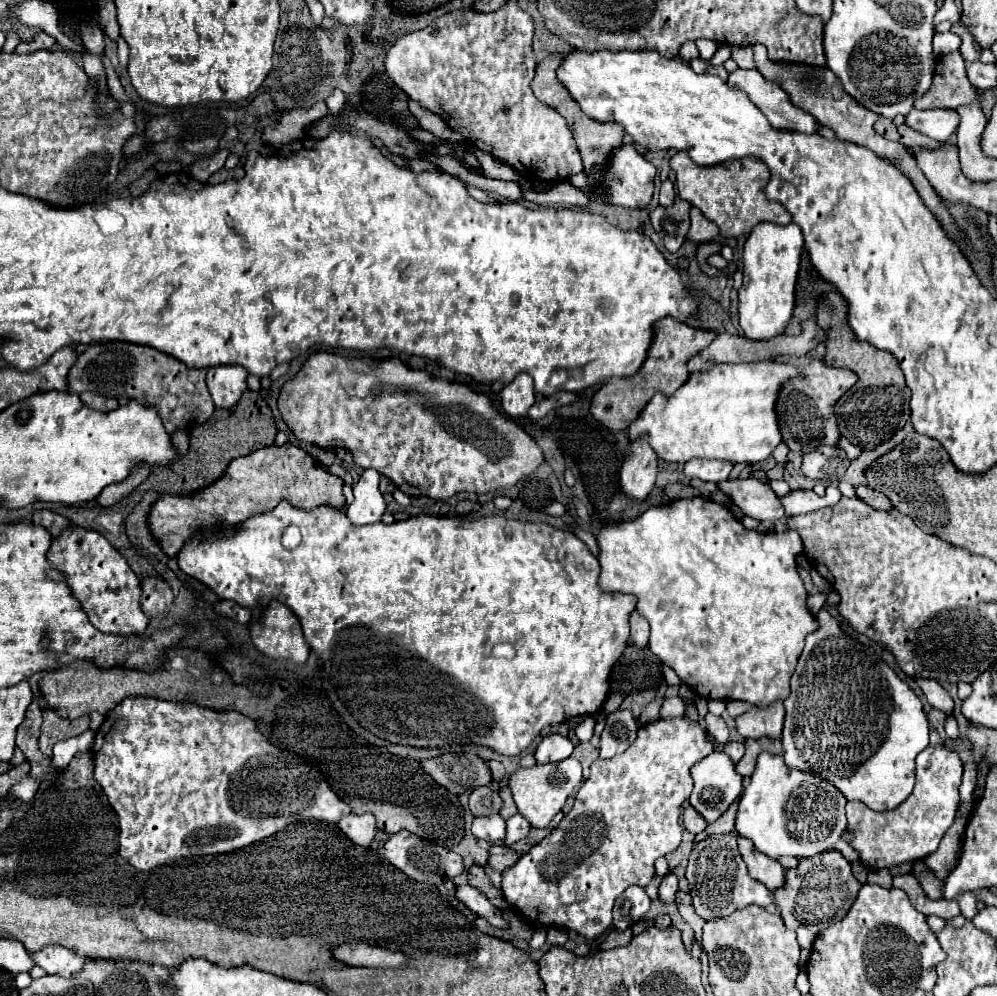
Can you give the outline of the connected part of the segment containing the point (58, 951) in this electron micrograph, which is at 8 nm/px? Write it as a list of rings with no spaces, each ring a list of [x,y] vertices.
[[[47,945],[31,953],[31,959],[49,975],[61,975],[67,979],[75,977],[85,965],[85,957],[79,957],[77,953],[61,945]]]

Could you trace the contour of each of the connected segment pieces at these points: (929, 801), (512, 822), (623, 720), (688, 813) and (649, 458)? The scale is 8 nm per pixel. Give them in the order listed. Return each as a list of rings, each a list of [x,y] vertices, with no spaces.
[[[929,745],[917,755],[917,783],[913,793],[891,811],[873,811],[865,803],[847,803],[847,827],[855,831],[851,847],[861,853],[861,861],[873,869],[889,869],[893,865],[923,859],[933,853],[951,827],[959,807],[959,785],[963,763],[959,755],[945,745]]]
[[[513,815],[511,819],[507,819],[507,837],[505,837],[505,845],[513,845],[515,841],[521,841],[523,837],[527,837],[531,825],[523,815]]]
[[[617,709],[607,715],[605,729],[601,733],[601,745],[599,745],[599,757],[601,759],[613,759],[615,755],[621,755],[637,737],[637,723],[629,709]]]
[[[687,805],[685,811],[683,811],[683,825],[685,825],[685,829],[691,831],[693,835],[705,831],[705,827],[707,827],[707,823],[703,821],[703,817],[701,817],[691,805]]]
[[[647,437],[637,439],[629,445],[629,457],[619,471],[619,491],[623,497],[643,501],[657,477],[657,457],[647,443]]]

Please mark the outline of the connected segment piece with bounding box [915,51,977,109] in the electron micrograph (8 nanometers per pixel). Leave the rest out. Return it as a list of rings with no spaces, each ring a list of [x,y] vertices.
[[[959,51],[939,57],[931,89],[915,101],[915,109],[957,109],[977,97],[975,87],[969,83]]]

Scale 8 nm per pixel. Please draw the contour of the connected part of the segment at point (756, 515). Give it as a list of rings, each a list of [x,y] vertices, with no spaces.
[[[727,479],[717,485],[721,493],[725,493],[745,517],[751,517],[759,523],[777,523],[785,511],[781,501],[775,497],[769,483],[757,479]]]

